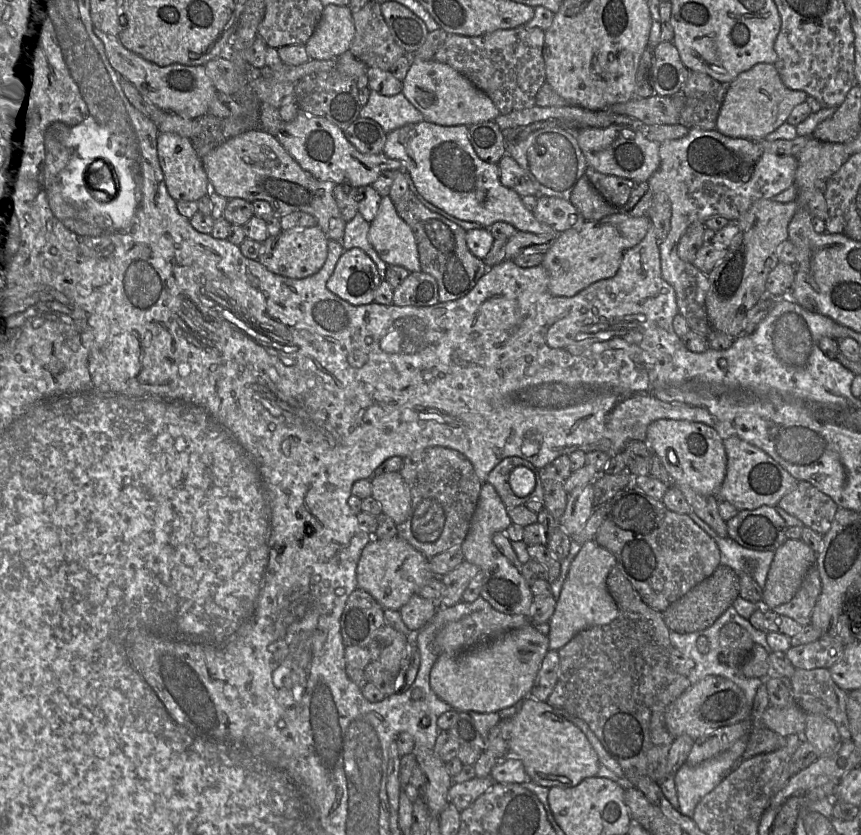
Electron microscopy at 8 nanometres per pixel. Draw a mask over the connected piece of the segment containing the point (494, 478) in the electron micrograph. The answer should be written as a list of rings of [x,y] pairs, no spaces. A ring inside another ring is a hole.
[[[512,456],[503,459],[500,463],[498,463],[488,474],[486,483],[492,485],[499,497],[501,498],[503,504],[507,509],[511,509],[513,507],[519,505],[525,505],[526,502],[532,501],[536,502],[537,499],[535,497],[535,491],[533,491],[527,497],[518,497],[516,496],[509,486],[509,477],[514,468],[524,466],[533,470],[536,474],[537,469],[522,458]]]

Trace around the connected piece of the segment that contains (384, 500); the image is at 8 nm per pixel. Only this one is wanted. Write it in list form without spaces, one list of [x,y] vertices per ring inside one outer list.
[[[389,472],[371,477],[372,493],[396,525],[406,521],[411,511],[411,494],[400,472]]]

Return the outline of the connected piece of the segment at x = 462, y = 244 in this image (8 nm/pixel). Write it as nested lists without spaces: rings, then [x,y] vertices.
[[[411,191],[394,203],[398,215],[414,233],[421,270],[433,276],[438,283],[439,301],[454,301],[466,295],[488,269],[485,262],[469,250],[466,242],[467,231],[426,208]]]

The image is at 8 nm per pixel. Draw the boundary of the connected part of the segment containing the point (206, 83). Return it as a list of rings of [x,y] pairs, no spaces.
[[[96,28],[93,29],[93,32],[103,43],[112,68],[121,78],[133,84],[150,103],[166,112],[172,112],[184,118],[196,118],[208,113],[216,89],[207,75],[204,65],[158,66],[127,49],[117,36],[110,36]]]

